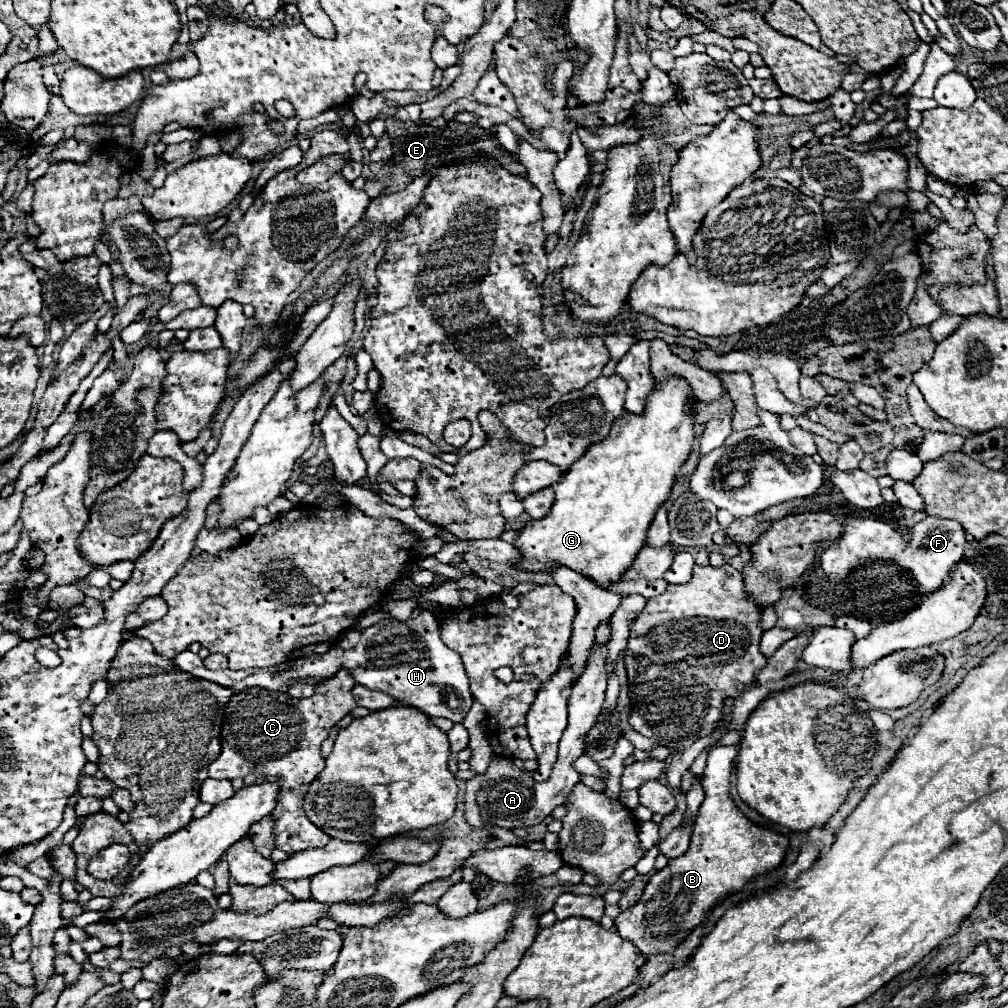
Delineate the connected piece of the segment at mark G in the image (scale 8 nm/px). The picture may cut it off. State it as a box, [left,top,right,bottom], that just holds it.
[514,376,694,588]

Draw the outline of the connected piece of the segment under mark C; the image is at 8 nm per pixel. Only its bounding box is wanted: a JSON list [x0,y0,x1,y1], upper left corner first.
[208,672,356,854]

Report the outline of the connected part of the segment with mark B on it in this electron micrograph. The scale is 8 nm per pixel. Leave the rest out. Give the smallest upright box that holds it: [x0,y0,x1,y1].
[614,746,788,956]

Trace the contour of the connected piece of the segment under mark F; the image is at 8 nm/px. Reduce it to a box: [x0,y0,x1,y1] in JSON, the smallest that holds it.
[822,516,968,596]

